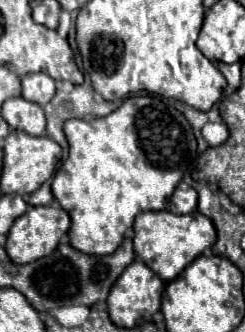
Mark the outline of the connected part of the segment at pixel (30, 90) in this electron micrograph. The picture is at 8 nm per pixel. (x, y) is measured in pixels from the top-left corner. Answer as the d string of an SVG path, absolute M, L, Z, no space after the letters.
M27 74L21 80L21 96L29 102L37 104L47 104L55 96L55 80L47 74Z

